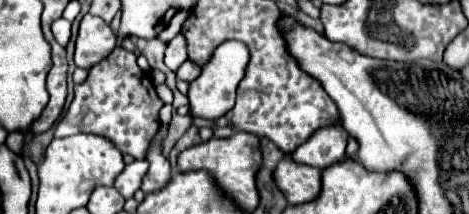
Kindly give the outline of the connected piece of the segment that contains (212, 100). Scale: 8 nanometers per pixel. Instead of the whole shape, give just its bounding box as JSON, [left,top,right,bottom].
[188,40,248,120]

